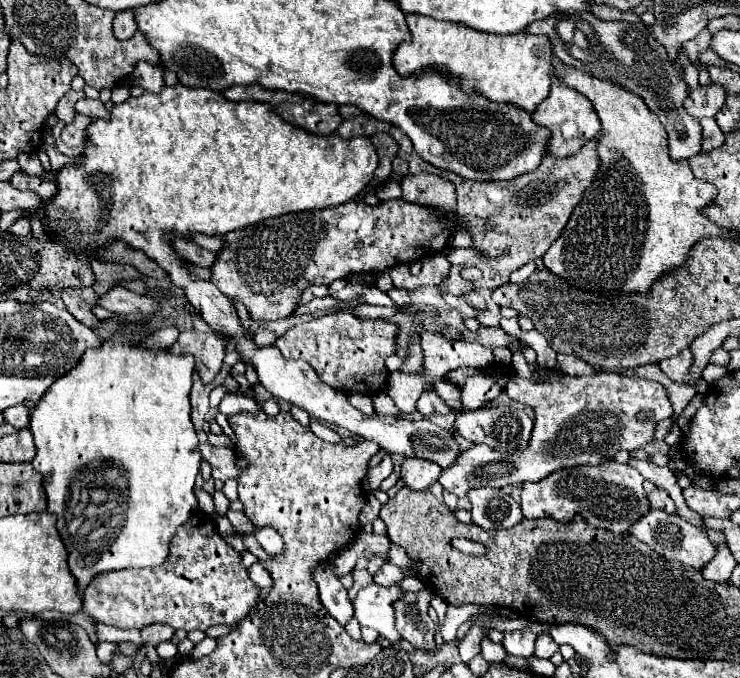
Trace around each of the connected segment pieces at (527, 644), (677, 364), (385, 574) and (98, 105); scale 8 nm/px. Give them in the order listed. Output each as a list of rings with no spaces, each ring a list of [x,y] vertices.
[[[527,621],[527,625],[519,631],[507,631],[503,645],[509,655],[519,655],[519,657],[531,657],[535,649],[535,641],[541,633],[549,631],[549,623],[541,621]]]
[[[685,349],[679,357],[671,357],[667,361],[661,361],[659,367],[673,383],[685,383],[687,385],[689,377],[691,377],[691,367],[693,367],[691,351]]]
[[[383,565],[375,575],[373,575],[373,583],[377,585],[395,585],[403,579],[403,573],[393,567],[393,565]]]
[[[79,99],[77,101],[77,105],[75,105],[75,109],[77,109],[77,113],[83,113],[83,115],[87,115],[87,117],[91,117],[91,119],[109,119],[111,115],[109,115],[109,111],[105,109],[105,105],[97,99]]]

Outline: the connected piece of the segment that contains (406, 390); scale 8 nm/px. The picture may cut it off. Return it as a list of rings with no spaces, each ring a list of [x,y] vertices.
[[[395,371],[395,373],[391,373],[391,385],[387,387],[387,395],[395,401],[399,411],[415,413],[417,401],[423,393],[423,385],[425,385],[425,379]]]

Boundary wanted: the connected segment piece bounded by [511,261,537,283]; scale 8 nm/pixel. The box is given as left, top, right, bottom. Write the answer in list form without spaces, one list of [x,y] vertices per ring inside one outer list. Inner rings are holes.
[[[531,261],[531,263],[527,263],[527,265],[523,265],[523,267],[519,267],[513,275],[511,275],[511,283],[523,283],[533,271],[535,271],[537,267],[535,267],[535,263]]]

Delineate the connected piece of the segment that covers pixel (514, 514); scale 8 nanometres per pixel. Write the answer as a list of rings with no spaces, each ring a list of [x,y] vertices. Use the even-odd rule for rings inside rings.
[[[477,487],[469,489],[473,523],[483,529],[509,529],[523,517],[515,499],[503,489]]]

